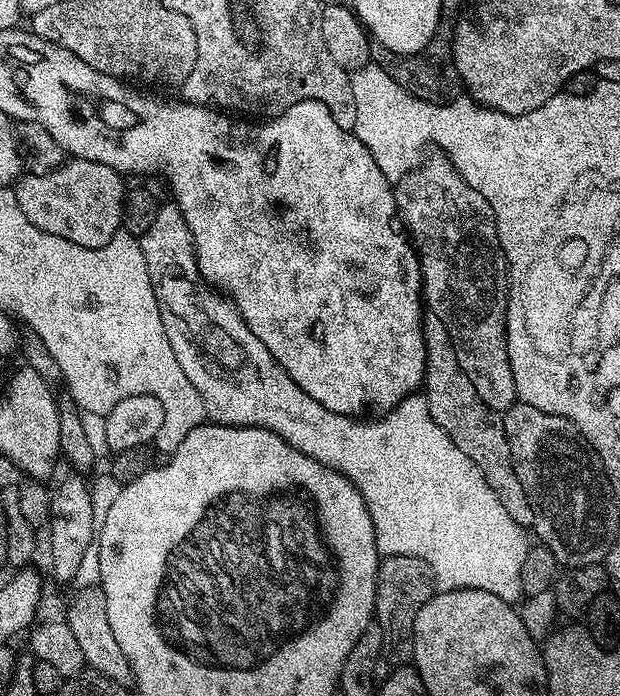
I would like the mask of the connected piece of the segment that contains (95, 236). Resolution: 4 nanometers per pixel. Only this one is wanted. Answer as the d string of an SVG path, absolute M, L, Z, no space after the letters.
M69 159L50 173L21 175L14 191L18 204L34 226L78 246L101 248L124 222L125 177L102 162Z

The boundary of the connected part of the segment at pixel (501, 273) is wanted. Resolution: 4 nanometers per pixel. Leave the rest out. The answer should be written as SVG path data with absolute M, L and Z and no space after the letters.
M429 155L414 171L395 181L396 210L399 219L404 219L403 227L414 241L416 255L420 257L420 280L424 283L422 296L427 311L438 314L446 330L450 330L458 362L466 378L474 382L478 398L482 398L490 410L503 414L511 404L517 403L518 393L514 386L508 341L504 335L510 303L510 266L496 233L496 210L478 190L474 190L472 184L466 182L466 178L462 178L447 156L435 155Z

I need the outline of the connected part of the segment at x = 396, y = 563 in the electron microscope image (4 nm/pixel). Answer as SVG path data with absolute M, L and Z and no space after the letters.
M386 556L381 559L376 583L374 623L382 630L383 655L392 666L404 666L413 659L412 639L416 615L433 594L432 568L425 560L413 556Z

